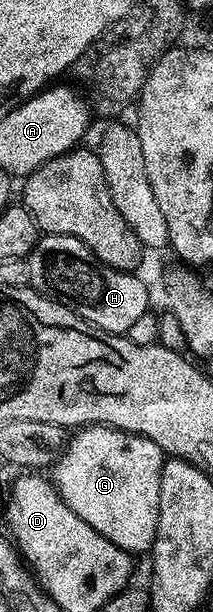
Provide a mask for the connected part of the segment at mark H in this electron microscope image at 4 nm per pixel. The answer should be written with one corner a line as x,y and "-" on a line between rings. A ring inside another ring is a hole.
43,234
26,259
30,285
47,298
65,304
99,330
126,335
142,314
148,313
147,286
135,272
114,270
93,256
81,240
64,234

